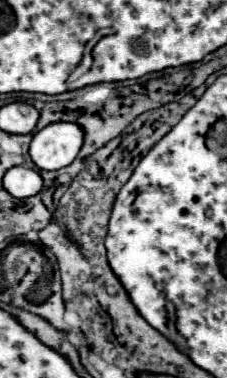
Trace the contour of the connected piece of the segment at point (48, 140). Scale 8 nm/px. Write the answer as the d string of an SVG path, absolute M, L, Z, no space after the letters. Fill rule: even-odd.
M51 123L33 135L29 155L39 169L63 169L79 153L83 145L83 131L77 123Z

